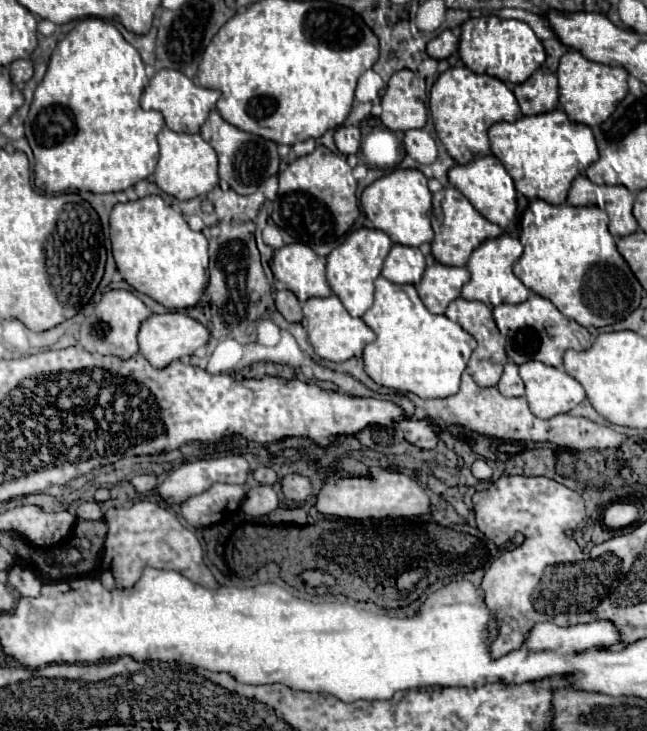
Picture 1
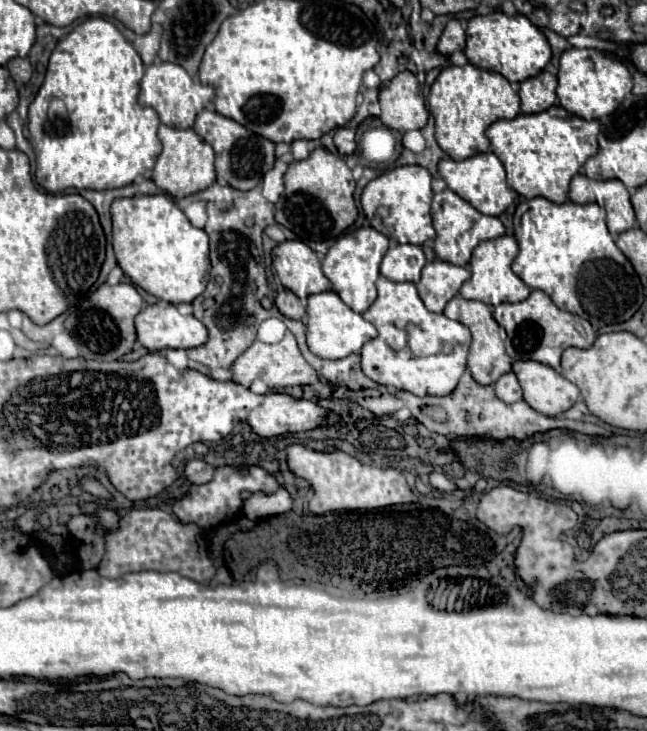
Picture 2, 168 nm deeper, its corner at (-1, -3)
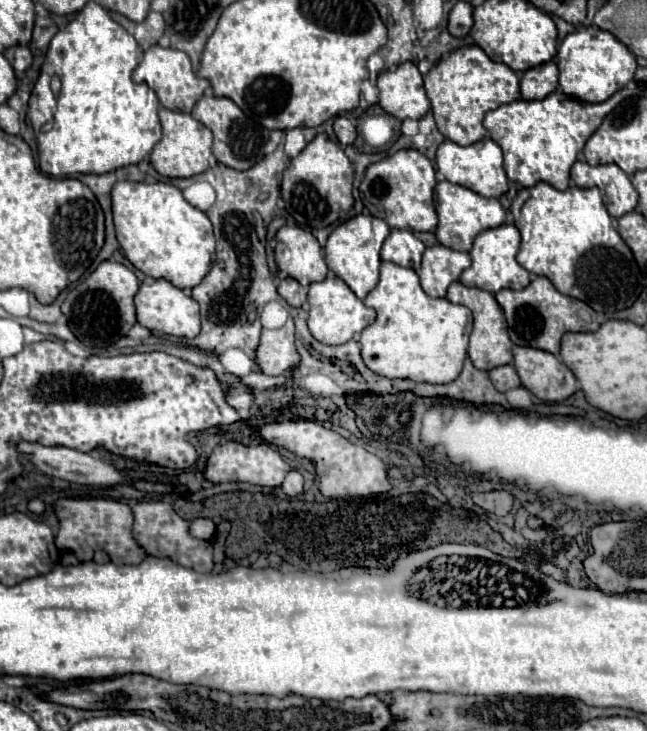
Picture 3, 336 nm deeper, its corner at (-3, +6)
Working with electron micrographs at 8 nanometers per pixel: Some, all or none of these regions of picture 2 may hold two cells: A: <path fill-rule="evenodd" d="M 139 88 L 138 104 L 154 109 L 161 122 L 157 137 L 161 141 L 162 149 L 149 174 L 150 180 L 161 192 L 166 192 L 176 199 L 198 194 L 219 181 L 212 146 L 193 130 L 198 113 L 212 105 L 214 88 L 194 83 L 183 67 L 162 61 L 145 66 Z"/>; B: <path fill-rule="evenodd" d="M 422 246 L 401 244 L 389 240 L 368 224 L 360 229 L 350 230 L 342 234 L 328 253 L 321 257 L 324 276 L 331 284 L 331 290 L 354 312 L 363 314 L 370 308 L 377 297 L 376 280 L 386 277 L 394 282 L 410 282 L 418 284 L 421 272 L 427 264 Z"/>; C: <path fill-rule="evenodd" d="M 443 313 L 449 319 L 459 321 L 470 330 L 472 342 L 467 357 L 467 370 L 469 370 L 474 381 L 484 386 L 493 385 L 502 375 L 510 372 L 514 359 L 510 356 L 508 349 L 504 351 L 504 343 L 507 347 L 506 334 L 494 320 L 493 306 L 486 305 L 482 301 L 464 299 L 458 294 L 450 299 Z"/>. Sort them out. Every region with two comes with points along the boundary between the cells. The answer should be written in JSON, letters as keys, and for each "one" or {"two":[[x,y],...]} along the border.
{"A":{"two":[[161,124],[177,128],[192,129]]},"B":{"two":[[392,242],[379,263],[381,275]]},"C":"one"}

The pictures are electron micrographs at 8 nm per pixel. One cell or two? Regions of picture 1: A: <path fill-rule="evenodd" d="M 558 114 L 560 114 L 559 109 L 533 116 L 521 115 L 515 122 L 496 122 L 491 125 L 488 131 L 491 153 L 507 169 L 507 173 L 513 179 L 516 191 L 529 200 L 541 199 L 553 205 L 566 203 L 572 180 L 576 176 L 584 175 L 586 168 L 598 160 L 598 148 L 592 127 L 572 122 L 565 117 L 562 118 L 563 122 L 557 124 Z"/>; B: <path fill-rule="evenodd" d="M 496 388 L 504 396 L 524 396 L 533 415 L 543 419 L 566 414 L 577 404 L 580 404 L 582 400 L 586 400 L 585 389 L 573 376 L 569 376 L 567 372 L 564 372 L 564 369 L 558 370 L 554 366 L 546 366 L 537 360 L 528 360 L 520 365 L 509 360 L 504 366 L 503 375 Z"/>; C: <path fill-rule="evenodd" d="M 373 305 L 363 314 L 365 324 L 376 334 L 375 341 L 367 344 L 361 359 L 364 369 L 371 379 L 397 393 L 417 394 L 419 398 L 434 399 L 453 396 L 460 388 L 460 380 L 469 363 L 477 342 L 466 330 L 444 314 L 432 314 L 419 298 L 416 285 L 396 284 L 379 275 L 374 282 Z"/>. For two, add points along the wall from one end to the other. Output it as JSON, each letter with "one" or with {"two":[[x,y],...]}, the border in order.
{"A":"one","B":{"two":[[518,365],[517,369],[523,382],[524,395]]},"C":"one"}

